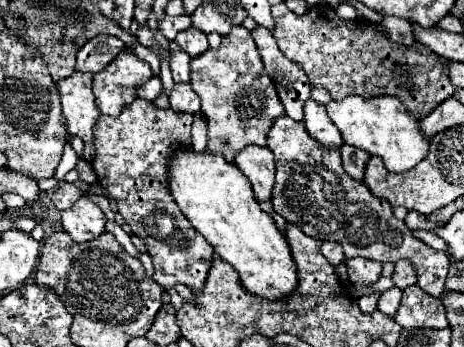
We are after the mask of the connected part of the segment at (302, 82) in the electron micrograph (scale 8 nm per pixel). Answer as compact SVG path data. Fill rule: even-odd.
M255 27L251 35L259 47L259 53L263 57L269 77L277 85L277 91L283 101L283 107L287 109L287 115L295 121L303 121L303 105L305 101L311 99L309 77L303 73L299 65L283 57L269 29Z

